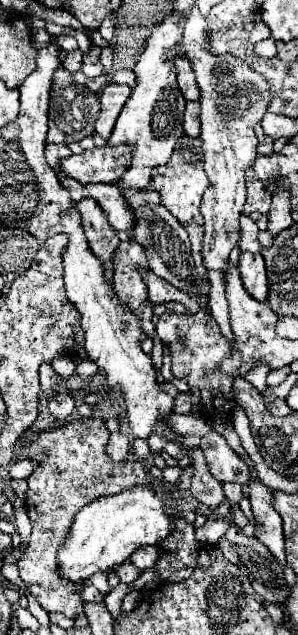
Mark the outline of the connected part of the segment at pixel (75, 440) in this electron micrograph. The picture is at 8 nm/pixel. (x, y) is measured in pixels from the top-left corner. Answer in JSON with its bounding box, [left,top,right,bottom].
[17,418,151,618]

